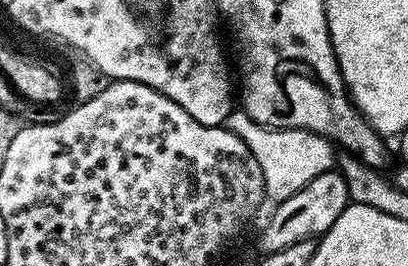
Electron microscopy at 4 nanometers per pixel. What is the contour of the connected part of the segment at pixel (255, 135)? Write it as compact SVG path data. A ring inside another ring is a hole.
M234 111L228 116L226 127L258 159L258 167L262 167L264 180L264 196L269 202L279 203L290 199L297 191L302 191L310 179L331 170L334 165L334 149L324 138L305 129L268 129L264 125L254 123L243 111Z

